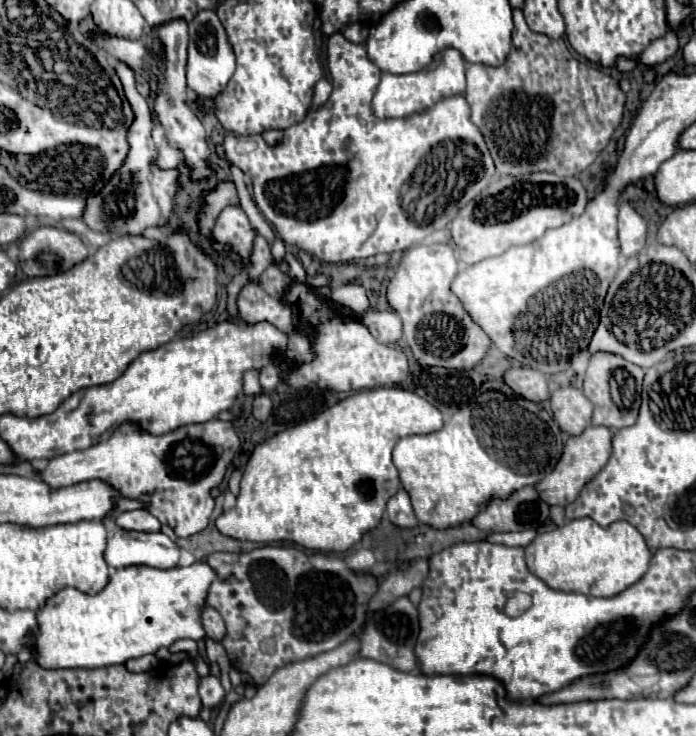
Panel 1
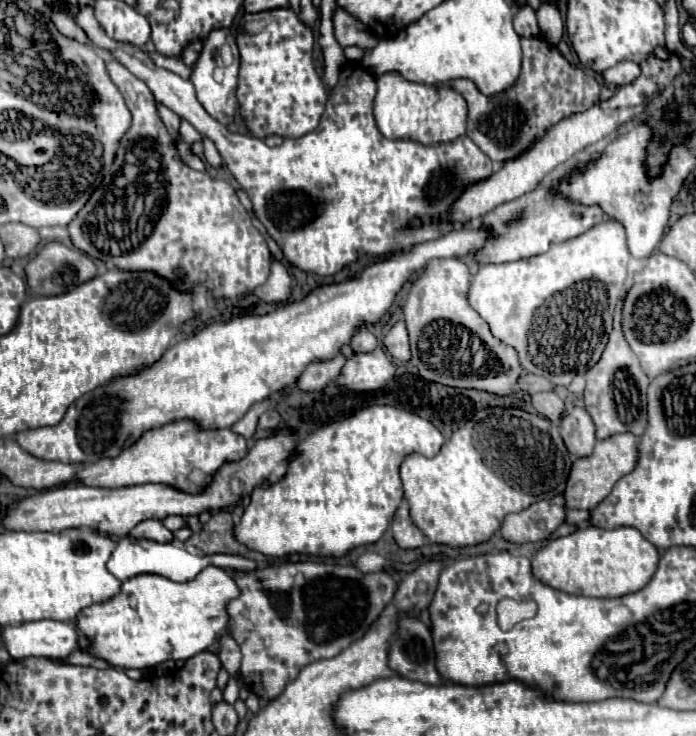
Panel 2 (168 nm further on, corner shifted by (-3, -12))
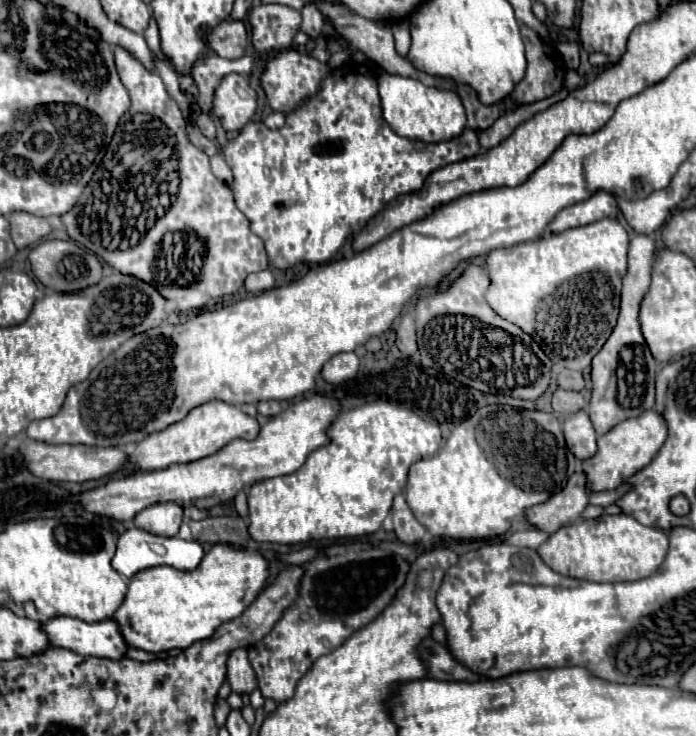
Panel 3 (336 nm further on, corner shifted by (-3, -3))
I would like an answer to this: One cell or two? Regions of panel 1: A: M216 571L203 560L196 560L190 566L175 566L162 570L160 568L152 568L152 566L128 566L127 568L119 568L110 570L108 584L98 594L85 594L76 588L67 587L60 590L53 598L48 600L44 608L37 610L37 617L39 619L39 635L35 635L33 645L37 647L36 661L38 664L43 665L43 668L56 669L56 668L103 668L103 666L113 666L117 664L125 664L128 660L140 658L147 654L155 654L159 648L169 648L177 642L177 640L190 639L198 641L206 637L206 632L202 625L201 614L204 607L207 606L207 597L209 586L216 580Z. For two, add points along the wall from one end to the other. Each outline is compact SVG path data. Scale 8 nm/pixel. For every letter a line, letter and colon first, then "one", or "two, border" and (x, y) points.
A: one

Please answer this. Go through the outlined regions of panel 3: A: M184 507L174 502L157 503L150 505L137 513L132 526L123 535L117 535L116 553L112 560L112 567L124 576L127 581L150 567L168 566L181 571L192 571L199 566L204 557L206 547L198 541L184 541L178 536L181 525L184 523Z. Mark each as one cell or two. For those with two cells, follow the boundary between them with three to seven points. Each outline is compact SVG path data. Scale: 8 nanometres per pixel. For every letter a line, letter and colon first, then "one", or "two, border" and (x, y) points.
A: two, border (131, 526), (142, 528), (159, 536), (177, 536)

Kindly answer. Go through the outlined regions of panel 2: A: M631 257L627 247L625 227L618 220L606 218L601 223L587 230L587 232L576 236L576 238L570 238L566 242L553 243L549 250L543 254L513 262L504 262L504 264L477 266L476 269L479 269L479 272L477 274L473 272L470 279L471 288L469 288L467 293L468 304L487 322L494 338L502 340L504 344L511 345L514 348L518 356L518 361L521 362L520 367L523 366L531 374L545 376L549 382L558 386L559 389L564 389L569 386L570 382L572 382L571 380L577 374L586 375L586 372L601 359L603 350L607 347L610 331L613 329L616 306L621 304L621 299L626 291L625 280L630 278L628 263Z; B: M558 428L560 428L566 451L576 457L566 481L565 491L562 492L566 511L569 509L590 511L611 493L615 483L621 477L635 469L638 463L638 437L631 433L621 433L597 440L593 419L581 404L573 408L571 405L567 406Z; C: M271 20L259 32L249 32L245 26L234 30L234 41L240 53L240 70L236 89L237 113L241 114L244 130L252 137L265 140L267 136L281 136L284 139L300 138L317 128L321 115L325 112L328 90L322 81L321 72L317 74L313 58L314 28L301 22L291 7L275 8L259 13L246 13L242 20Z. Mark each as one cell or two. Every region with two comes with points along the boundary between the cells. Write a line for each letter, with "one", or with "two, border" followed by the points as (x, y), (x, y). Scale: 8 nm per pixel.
A: one
B: two, border (597, 440), (592, 447), (591, 453), (576, 458)
C: one

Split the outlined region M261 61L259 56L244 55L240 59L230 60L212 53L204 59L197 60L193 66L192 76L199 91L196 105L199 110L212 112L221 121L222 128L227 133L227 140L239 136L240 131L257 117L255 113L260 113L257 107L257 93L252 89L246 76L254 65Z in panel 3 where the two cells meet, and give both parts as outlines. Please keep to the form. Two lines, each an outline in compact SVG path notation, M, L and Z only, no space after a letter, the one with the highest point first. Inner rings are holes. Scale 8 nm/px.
M214 53L197 60L193 66L192 76L199 91L196 101L199 110L212 112L215 90L224 76L231 73L247 76L254 65L261 61L259 56L244 55L240 59L230 60Z
M238 73L224 76L216 87L212 113L221 121L227 140L239 136L240 131L257 117L255 113L260 113L257 97L247 77Z

